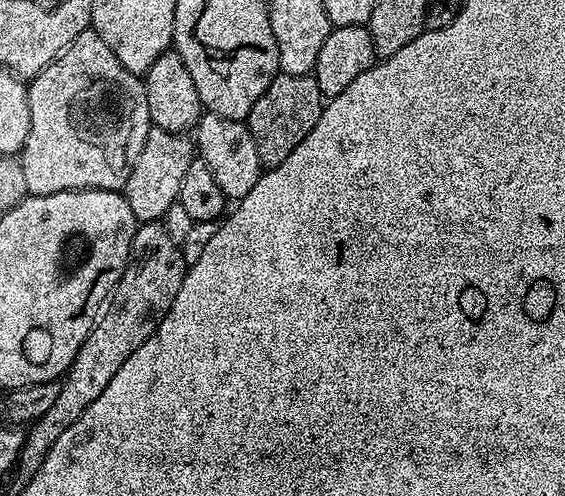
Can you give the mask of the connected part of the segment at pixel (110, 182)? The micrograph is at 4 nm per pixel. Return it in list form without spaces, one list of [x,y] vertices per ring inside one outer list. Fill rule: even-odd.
[[[93,29],[83,31],[67,47],[62,55],[57,56],[40,75],[30,80],[27,96],[29,97],[29,137],[25,141],[21,158],[25,169],[25,185],[28,195],[48,195],[49,193],[61,193],[62,191],[118,191],[122,192],[129,181],[129,173],[133,165],[137,165],[137,157],[141,157],[141,149],[145,149],[145,137],[149,137],[152,129],[151,118],[149,117],[149,101],[143,88],[142,78],[134,75],[101,41],[101,37]]]

